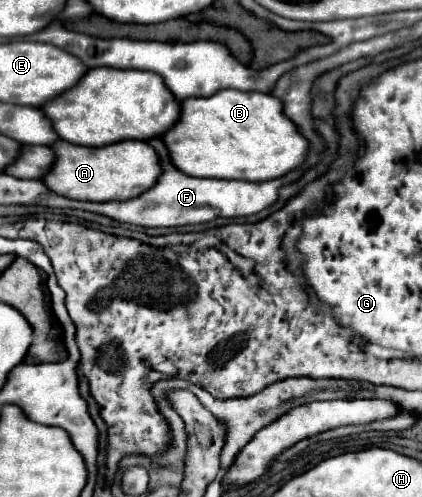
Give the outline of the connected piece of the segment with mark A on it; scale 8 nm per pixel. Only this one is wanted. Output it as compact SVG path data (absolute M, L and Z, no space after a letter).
M68 141L52 145L56 161L50 173L42 179L48 187L64 197L78 201L110 201L106 197L134 199L140 191L148 191L156 179L160 179L160 157L148 143L112 143L108 147L82 147Z

